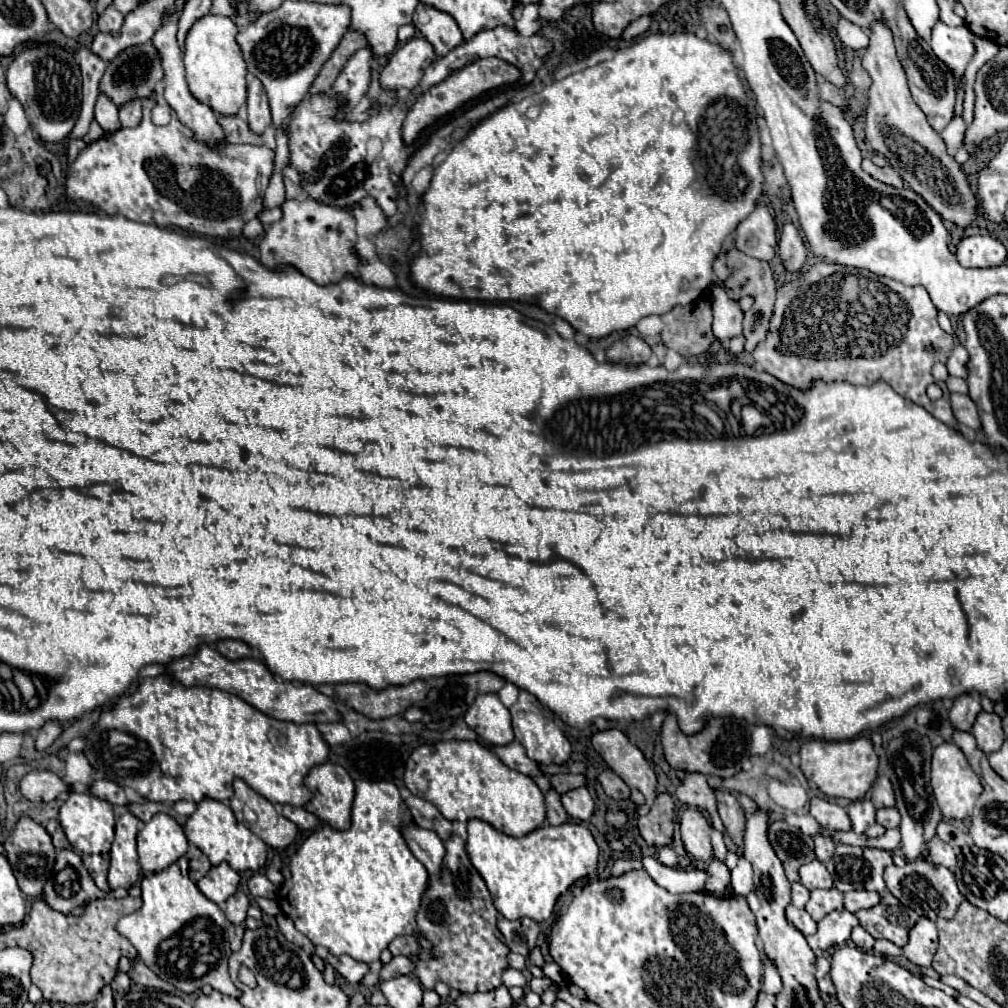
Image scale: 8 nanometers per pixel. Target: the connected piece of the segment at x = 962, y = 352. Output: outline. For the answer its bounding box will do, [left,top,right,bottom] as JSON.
[946,344,968,378]

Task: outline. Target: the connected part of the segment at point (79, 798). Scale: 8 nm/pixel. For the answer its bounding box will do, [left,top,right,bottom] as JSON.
[60,794,114,854]

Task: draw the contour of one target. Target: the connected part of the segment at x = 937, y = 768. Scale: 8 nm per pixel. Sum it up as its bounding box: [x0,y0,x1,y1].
[932,742,982,820]

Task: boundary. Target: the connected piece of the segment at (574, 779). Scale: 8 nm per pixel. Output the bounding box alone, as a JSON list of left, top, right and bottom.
[552,774,586,794]

